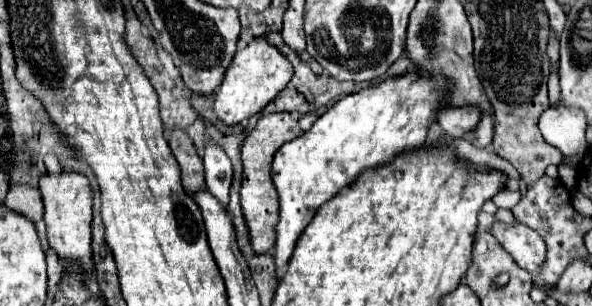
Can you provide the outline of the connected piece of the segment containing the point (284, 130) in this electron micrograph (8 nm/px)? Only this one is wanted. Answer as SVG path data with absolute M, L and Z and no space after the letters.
M269 113L263 115L255 129L245 137L241 147L241 161L243 161L243 183L241 183L241 209L245 223L249 227L251 247L255 253L267 253L273 249L273 227L277 225L277 191L273 191L271 181L271 159L275 151L301 135L297 121L289 113Z

